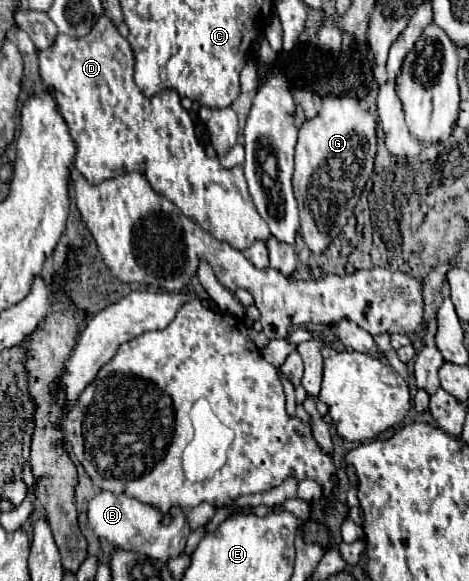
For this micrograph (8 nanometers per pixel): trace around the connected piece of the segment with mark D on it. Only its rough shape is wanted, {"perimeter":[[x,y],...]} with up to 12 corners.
{"perimeter":[[108,16],[38,52],[100,184],[140,172],[214,238],[270,240],[242,166],[174,90],[142,96]]}

